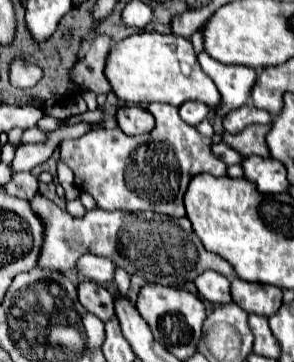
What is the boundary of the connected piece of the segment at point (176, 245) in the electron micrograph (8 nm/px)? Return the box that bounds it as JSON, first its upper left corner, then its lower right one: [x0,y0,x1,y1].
[30,195,232,287]

